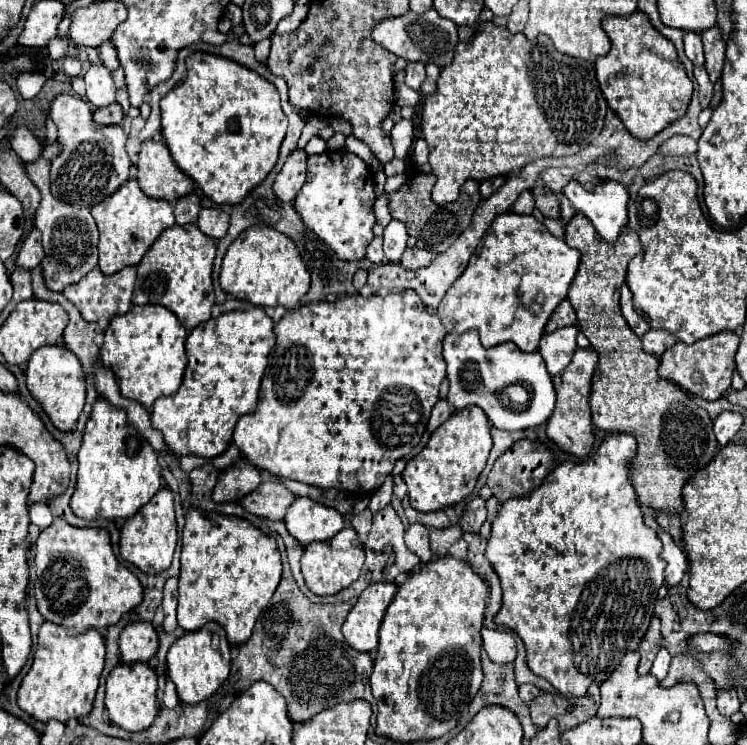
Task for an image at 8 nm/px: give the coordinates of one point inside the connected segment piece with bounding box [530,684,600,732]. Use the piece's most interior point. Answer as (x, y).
(570, 713)

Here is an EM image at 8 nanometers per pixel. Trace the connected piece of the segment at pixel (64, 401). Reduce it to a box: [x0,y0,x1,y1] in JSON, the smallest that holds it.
[26,346,86,430]

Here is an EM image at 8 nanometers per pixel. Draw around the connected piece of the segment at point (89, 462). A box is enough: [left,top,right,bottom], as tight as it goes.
[70,398,162,518]

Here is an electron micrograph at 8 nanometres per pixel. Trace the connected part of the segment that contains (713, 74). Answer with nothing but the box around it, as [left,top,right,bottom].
[700,26,726,82]

